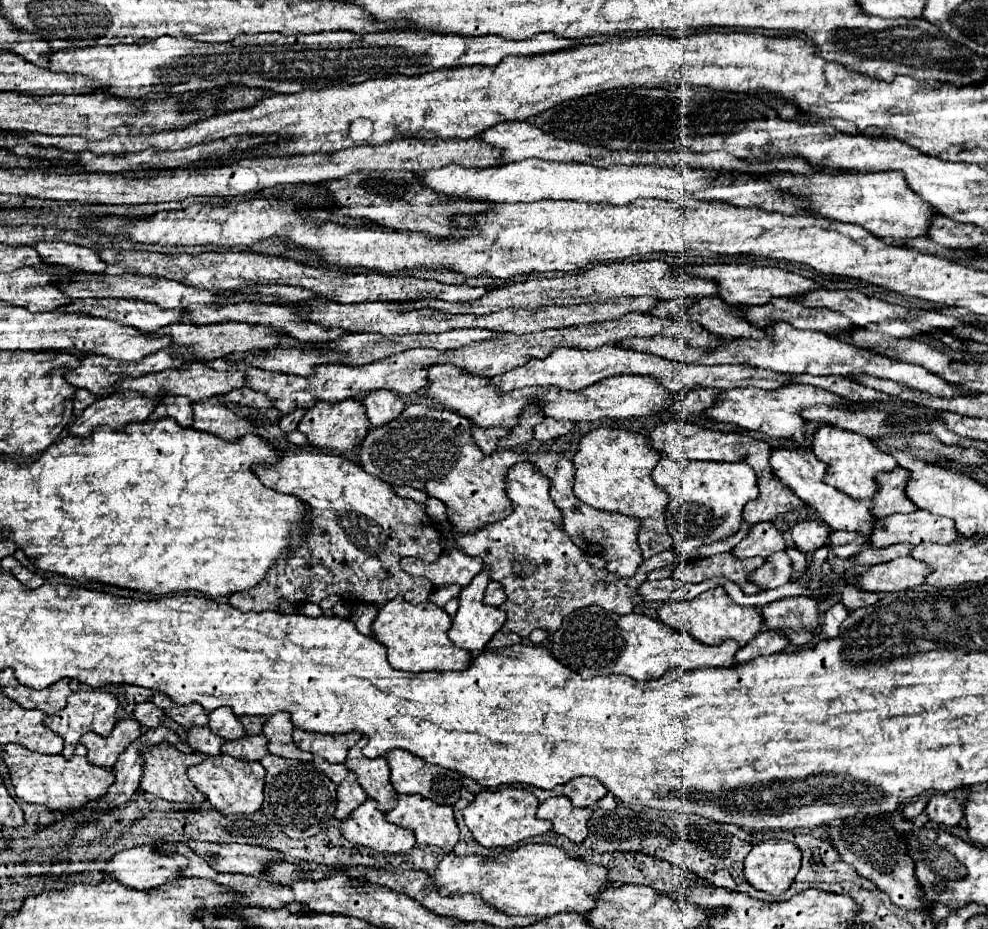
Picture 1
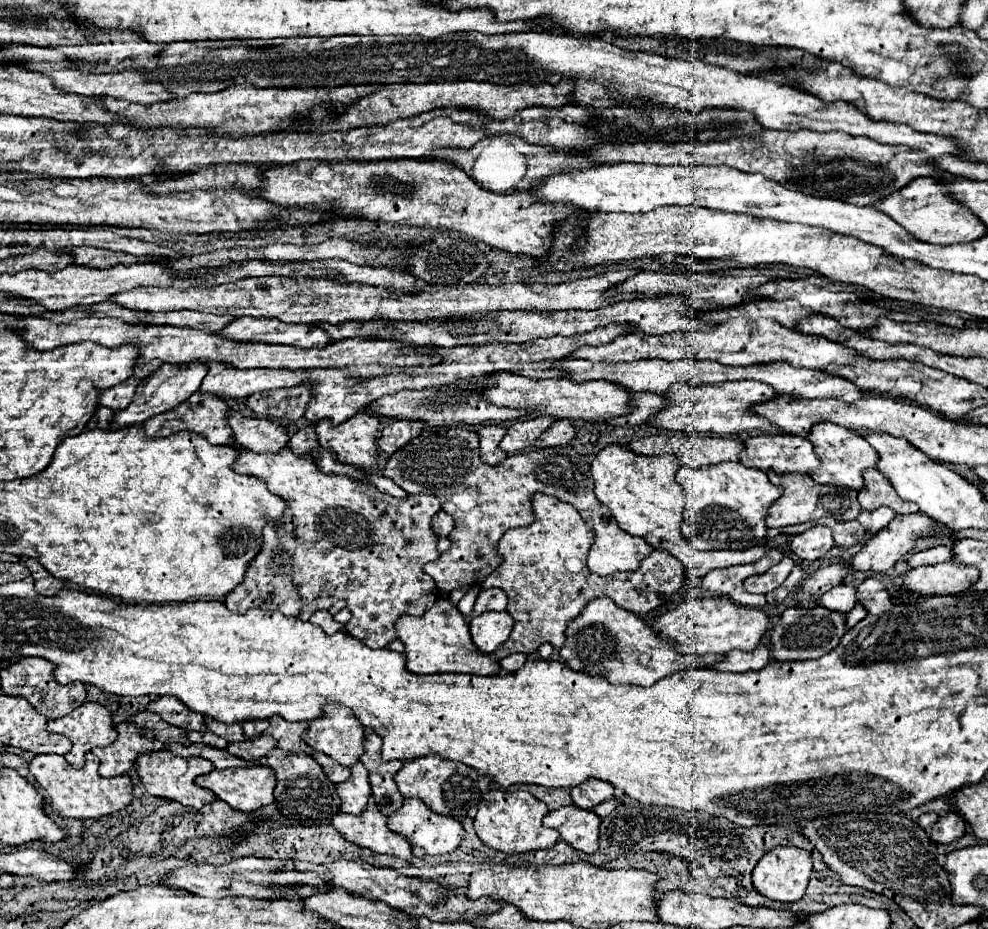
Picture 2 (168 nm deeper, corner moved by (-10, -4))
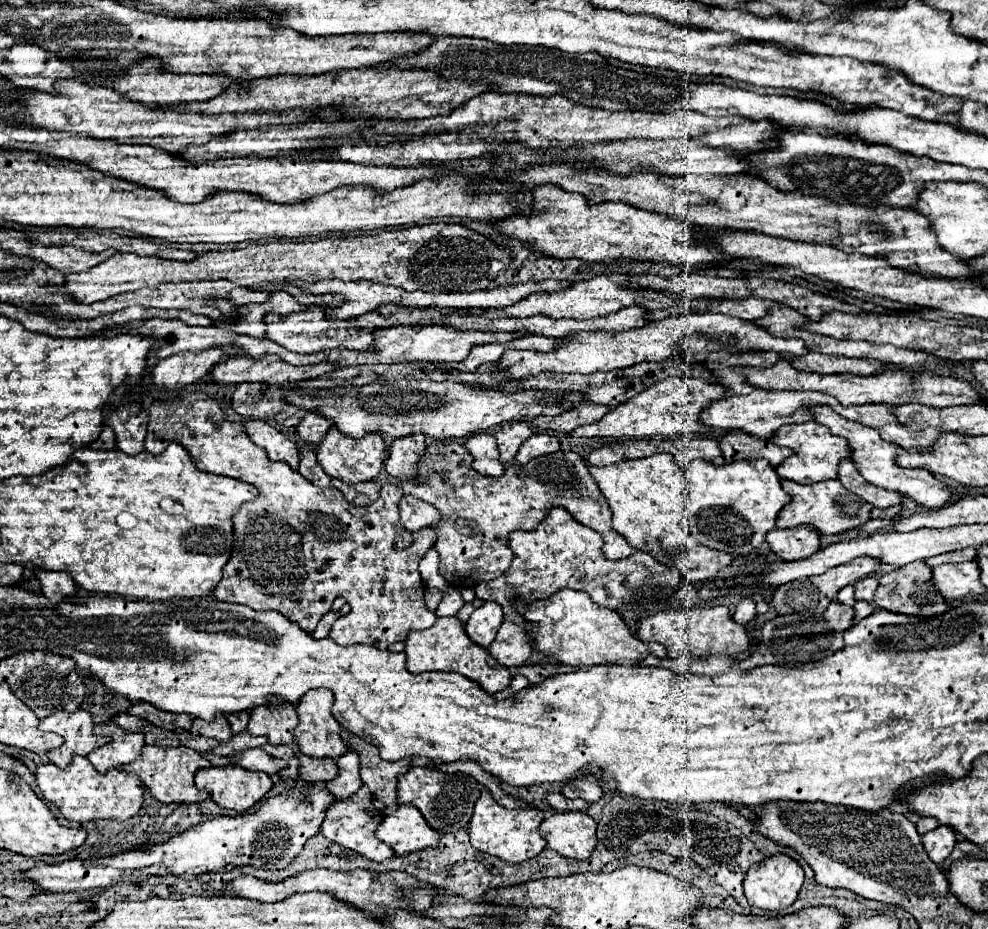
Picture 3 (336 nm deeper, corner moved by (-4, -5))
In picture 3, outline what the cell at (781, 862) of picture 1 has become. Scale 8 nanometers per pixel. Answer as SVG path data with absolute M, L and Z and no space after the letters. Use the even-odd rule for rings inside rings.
M776 854L776 856L764 858L762 862L752 864L748 868L746 878L744 878L744 894L750 902L750 906L764 908L764 910L784 910L784 908L792 906L794 900L798 898L802 882L804 882L802 866L786 854Z

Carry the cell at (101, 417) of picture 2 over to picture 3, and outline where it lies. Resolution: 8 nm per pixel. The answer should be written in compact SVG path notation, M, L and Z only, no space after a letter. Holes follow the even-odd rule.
M104 426L104 430L102 430L100 438L98 438L94 444L90 444L90 448L94 448L94 450L116 450L116 444L114 444L114 432L112 432L112 428Z

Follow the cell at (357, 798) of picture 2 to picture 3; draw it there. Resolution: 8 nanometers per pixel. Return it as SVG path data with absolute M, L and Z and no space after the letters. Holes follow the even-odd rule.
M348 748L348 752L338 758L338 776L330 780L326 786L338 800L350 798L362 786L360 762L352 748Z

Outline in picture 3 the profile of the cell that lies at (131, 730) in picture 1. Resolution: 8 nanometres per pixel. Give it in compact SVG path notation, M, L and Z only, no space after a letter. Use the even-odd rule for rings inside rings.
M124 732L122 736L116 736L102 748L94 750L88 760L92 766L104 774L108 768L116 768L122 764L130 764L140 756L140 750L144 746L144 734L140 732Z

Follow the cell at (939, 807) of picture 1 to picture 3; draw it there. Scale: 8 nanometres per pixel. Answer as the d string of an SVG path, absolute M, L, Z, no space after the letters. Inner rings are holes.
M938 826L936 830L922 836L922 844L924 844L930 860L936 864L942 864L952 854L954 844L956 844L956 836L954 836L952 828Z

